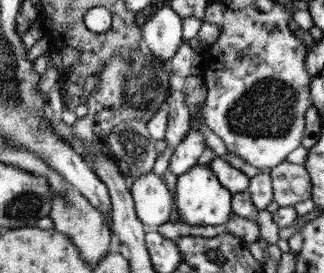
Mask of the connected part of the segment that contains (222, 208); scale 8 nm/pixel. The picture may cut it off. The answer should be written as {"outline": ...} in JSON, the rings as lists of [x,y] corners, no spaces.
{"outline":[[[197,163],[190,170],[177,176],[176,208],[180,213],[180,221],[191,226],[217,226],[225,224],[232,216],[232,196],[218,180],[209,165]]]}

